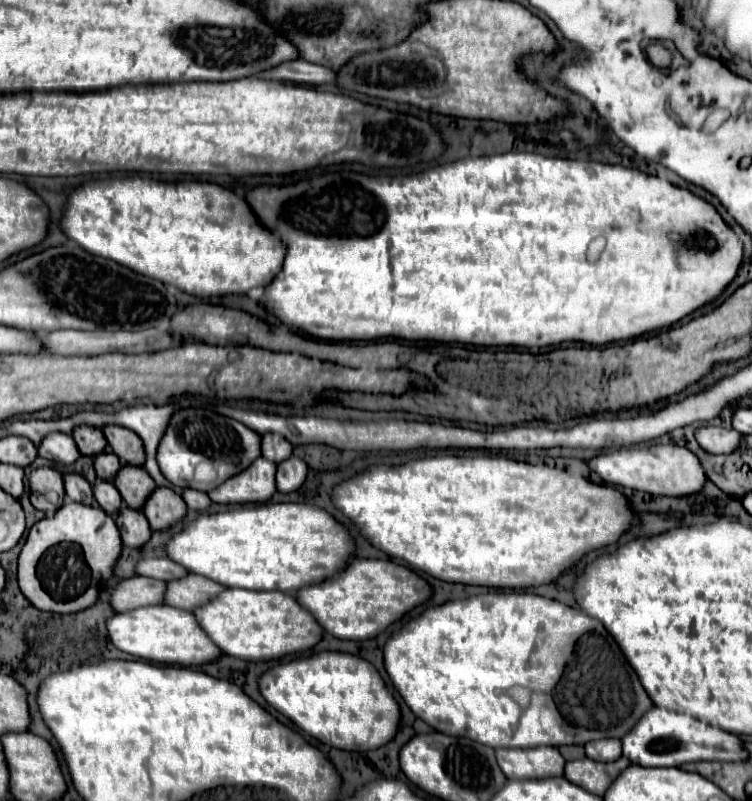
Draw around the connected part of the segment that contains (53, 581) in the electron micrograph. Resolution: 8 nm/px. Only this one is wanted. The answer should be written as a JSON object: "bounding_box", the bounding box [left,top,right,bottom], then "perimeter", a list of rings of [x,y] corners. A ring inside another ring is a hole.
{"bounding_box":[18,501,122,613],"perimeter":[[[66,501],[54,519],[38,521],[22,547],[18,559],[18,583],[26,599],[44,611],[72,613],[80,607],[90,607],[98,597],[98,585],[112,575],[112,567],[120,555],[122,539],[114,519],[96,505]],[[60,543],[74,543],[82,549],[82,559],[66,559],[60,553],[50,553]]]}

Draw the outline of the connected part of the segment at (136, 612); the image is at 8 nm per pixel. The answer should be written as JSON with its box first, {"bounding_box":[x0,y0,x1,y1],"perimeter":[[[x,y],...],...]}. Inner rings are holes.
{"bounding_box":[106,605,220,665],"perimeter":[[[150,605],[150,607],[138,607],[126,613],[116,613],[106,619],[106,629],[110,641],[124,653],[130,653],[134,657],[142,657],[148,661],[158,663],[176,663],[176,665],[202,665],[212,659],[216,659],[220,653],[216,651],[216,645],[196,627],[196,621],[192,619],[190,611],[174,609],[168,605]]]}

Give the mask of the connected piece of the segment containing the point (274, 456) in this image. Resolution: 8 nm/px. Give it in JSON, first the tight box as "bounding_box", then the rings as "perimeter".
{"bounding_box":[262,433,292,463],"perimeter":[[[264,433],[262,435],[262,455],[266,459],[272,459],[274,463],[280,463],[292,455],[292,443],[286,441],[278,433]]]}

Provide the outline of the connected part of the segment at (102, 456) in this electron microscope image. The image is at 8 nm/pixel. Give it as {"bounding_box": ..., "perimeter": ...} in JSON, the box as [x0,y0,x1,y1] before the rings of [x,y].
{"bounding_box":[94,451,122,481],"perimeter":[[[102,451],[94,457],[94,467],[96,467],[96,473],[100,479],[112,481],[114,475],[118,473],[118,469],[122,467],[122,463],[112,451]]]}

